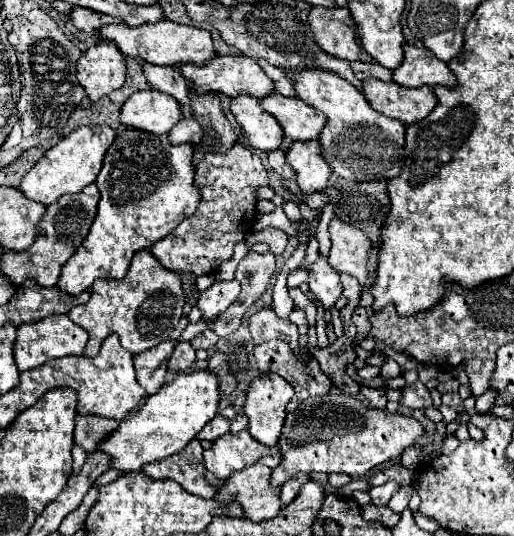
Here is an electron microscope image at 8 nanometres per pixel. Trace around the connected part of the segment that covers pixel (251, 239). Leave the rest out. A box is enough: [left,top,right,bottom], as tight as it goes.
[246,228,288,256]

